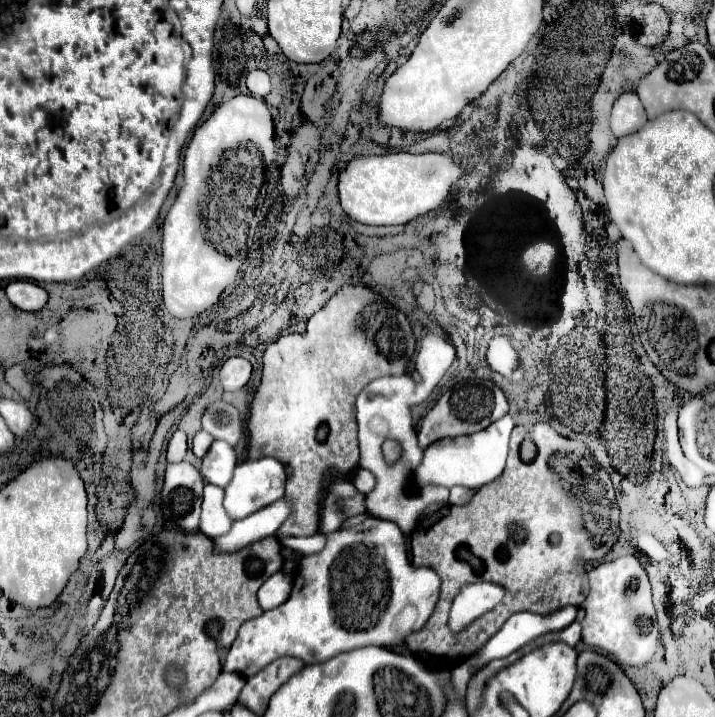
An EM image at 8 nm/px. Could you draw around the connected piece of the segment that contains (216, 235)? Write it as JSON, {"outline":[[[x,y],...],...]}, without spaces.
{"outline":[[[237,95],[221,103],[213,111],[213,115],[195,129],[193,139],[189,141],[183,155],[185,185],[181,187],[177,201],[169,209],[163,225],[163,305],[173,317],[189,319],[207,311],[219,301],[225,287],[237,281],[239,267],[247,259],[247,251],[255,239],[257,199],[261,187],[265,185],[267,169],[275,163],[275,159],[275,127],[265,99],[257,99],[253,95]]]}

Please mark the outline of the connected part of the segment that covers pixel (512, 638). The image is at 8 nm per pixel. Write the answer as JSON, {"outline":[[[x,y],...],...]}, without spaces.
{"outline":[[[569,605],[569,607],[563,607],[563,609],[559,609],[559,611],[555,611],[555,613],[551,613],[551,615],[535,615],[535,613],[515,613],[515,615],[511,615],[507,621],[505,621],[505,625],[479,649],[479,653],[477,655],[473,655],[473,657],[469,657],[465,663],[461,663],[459,667],[455,667],[453,669],[453,681],[455,681],[455,687],[459,689],[459,693],[461,695],[465,695],[465,687],[467,687],[467,681],[471,679],[471,675],[473,675],[473,669],[477,667],[477,665],[485,665],[487,661],[491,661],[491,659],[501,659],[501,657],[507,657],[507,655],[511,655],[513,651],[517,651],[519,647],[523,647],[525,643],[529,643],[531,639],[535,639],[535,637],[539,637],[539,635],[543,635],[543,633],[549,633],[549,631],[559,631],[559,629],[565,629],[567,625],[571,625],[573,621],[575,621],[575,615],[577,615],[577,607],[573,607],[573,605]]]}

